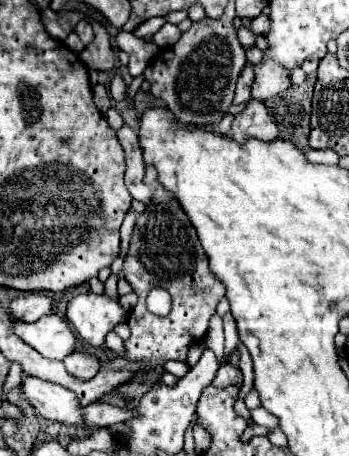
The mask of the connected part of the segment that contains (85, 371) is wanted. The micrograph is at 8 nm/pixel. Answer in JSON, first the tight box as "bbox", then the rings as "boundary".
{"bbox":[63,351,99,379],"boundary":[[[75,351],[73,355],[69,355],[69,359],[63,361],[65,363],[65,369],[79,377],[79,379],[91,379],[97,375],[99,371],[99,359],[91,353],[83,353],[83,351]]]}

